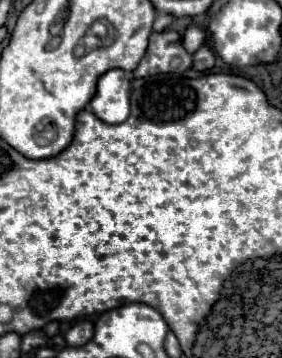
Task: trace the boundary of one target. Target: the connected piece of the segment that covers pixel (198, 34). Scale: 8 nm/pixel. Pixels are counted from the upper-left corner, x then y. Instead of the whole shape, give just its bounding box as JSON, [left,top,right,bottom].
[183,25,205,53]

